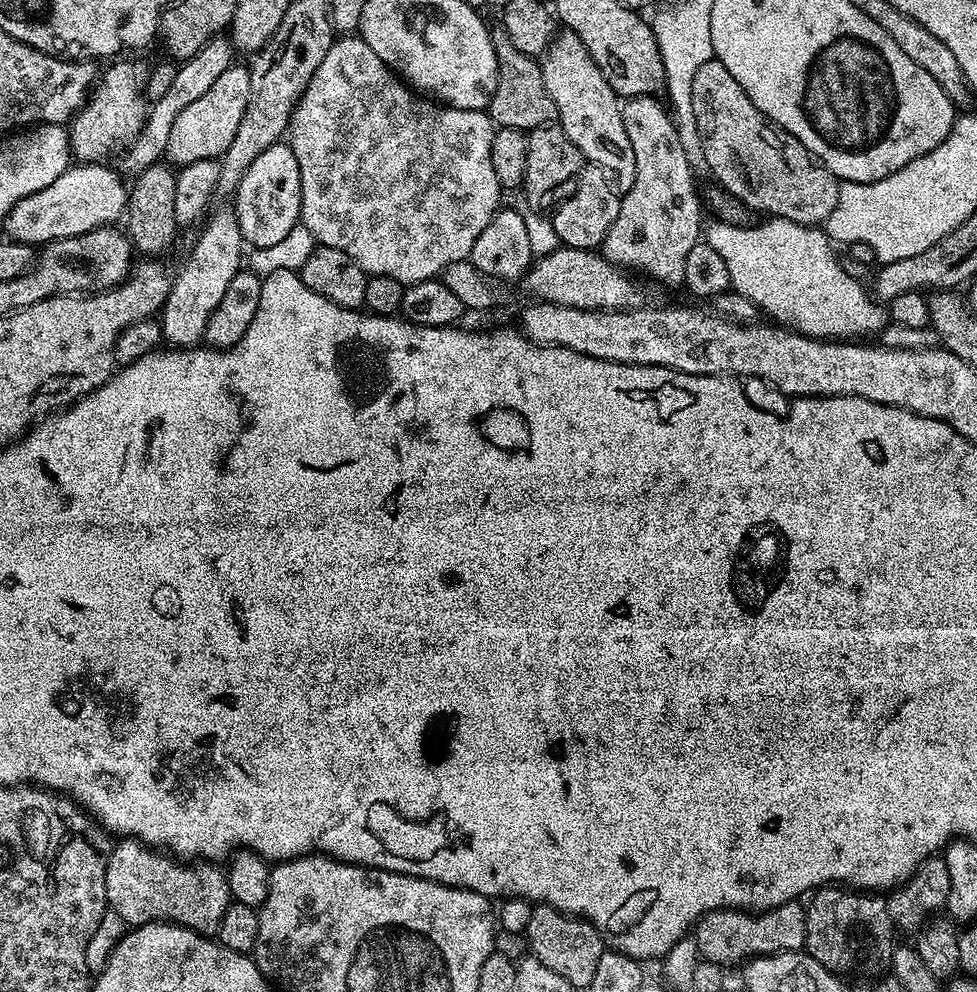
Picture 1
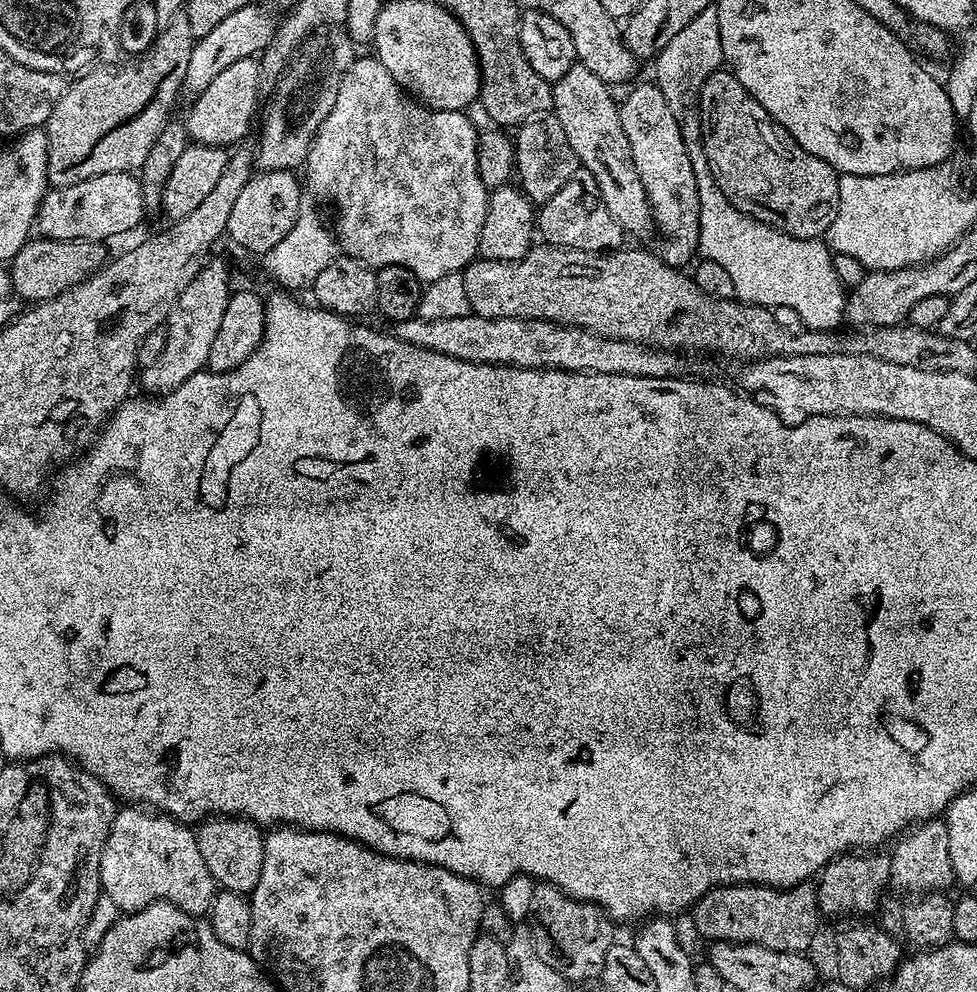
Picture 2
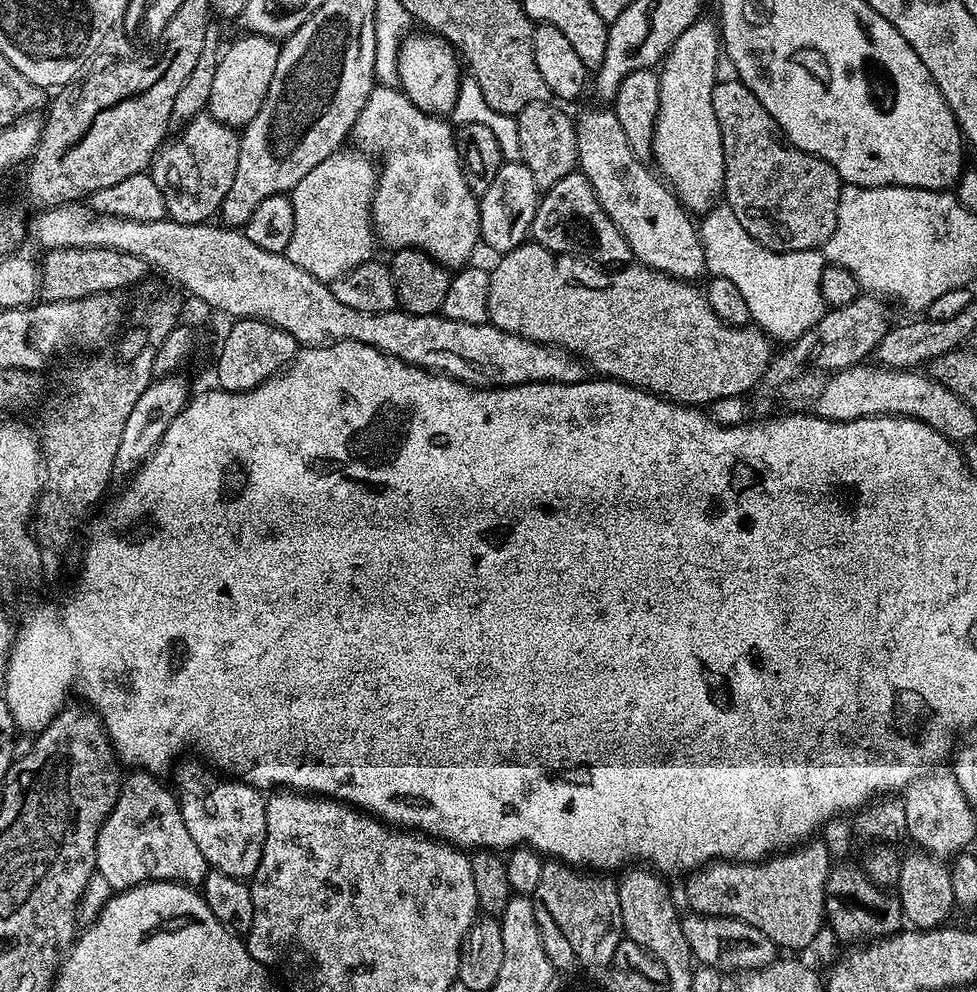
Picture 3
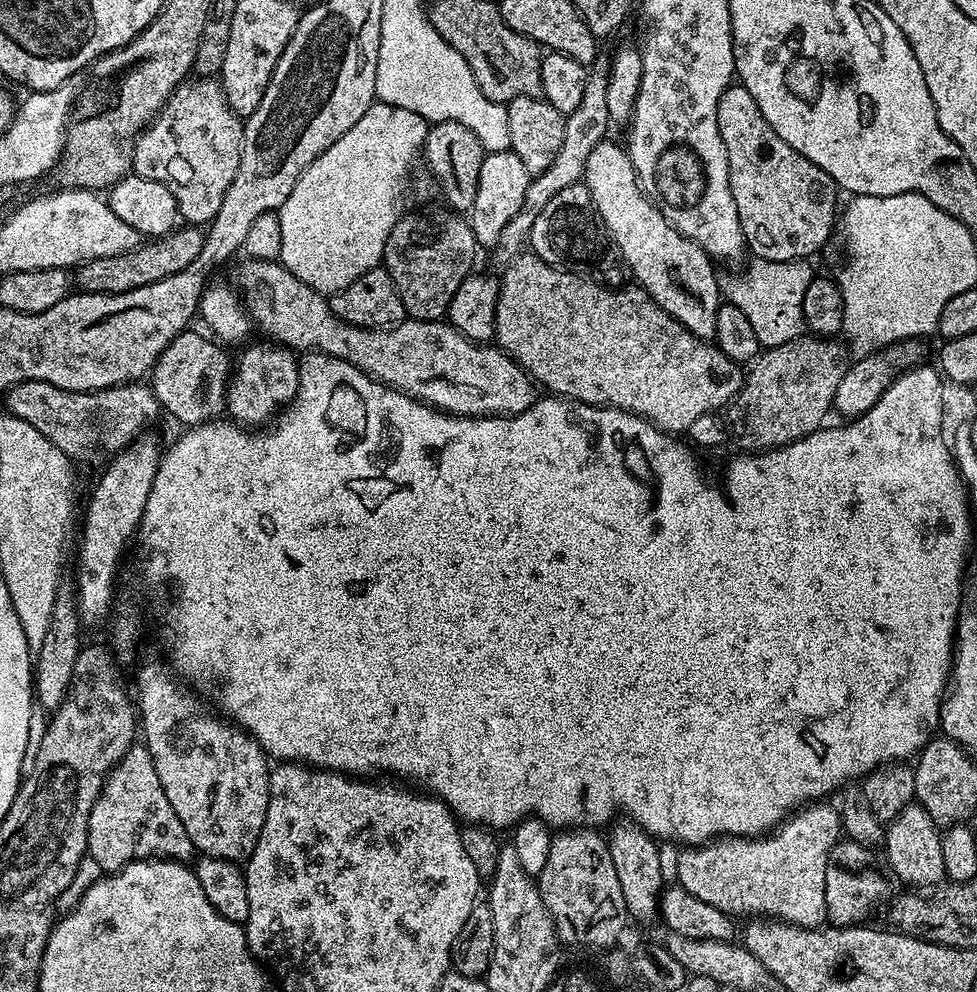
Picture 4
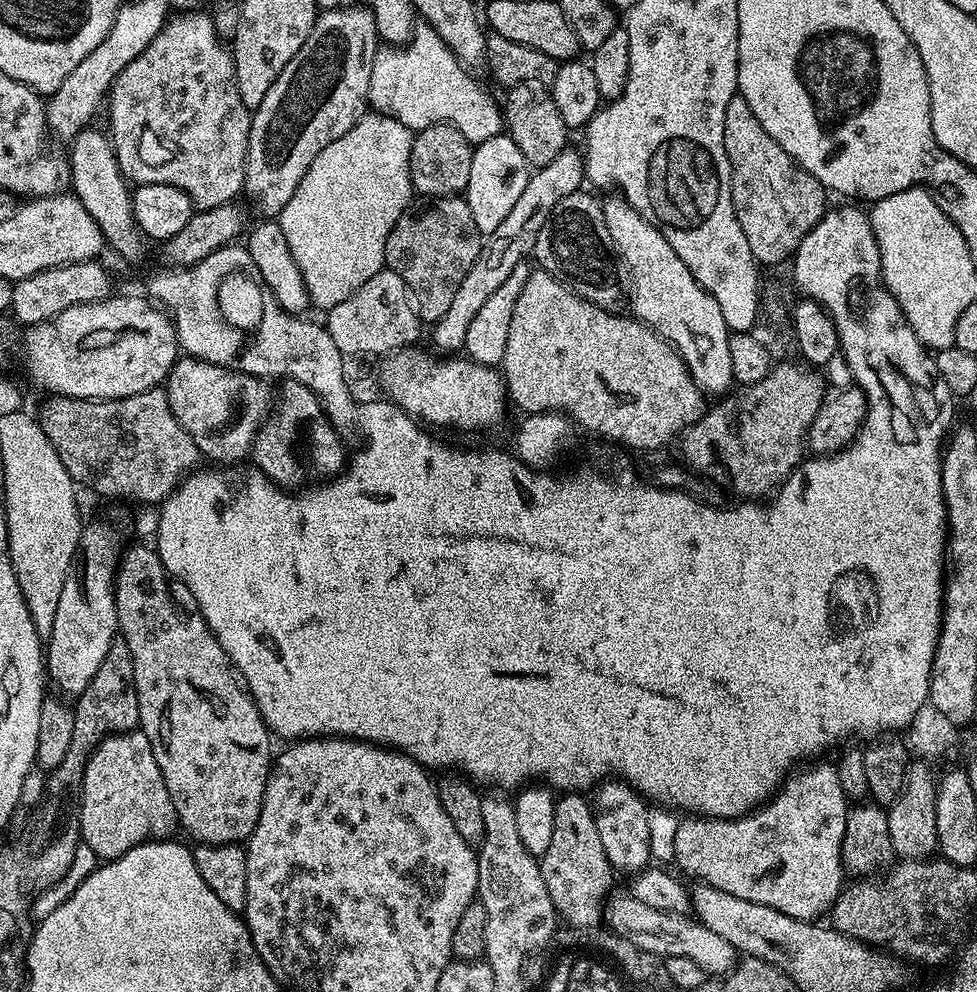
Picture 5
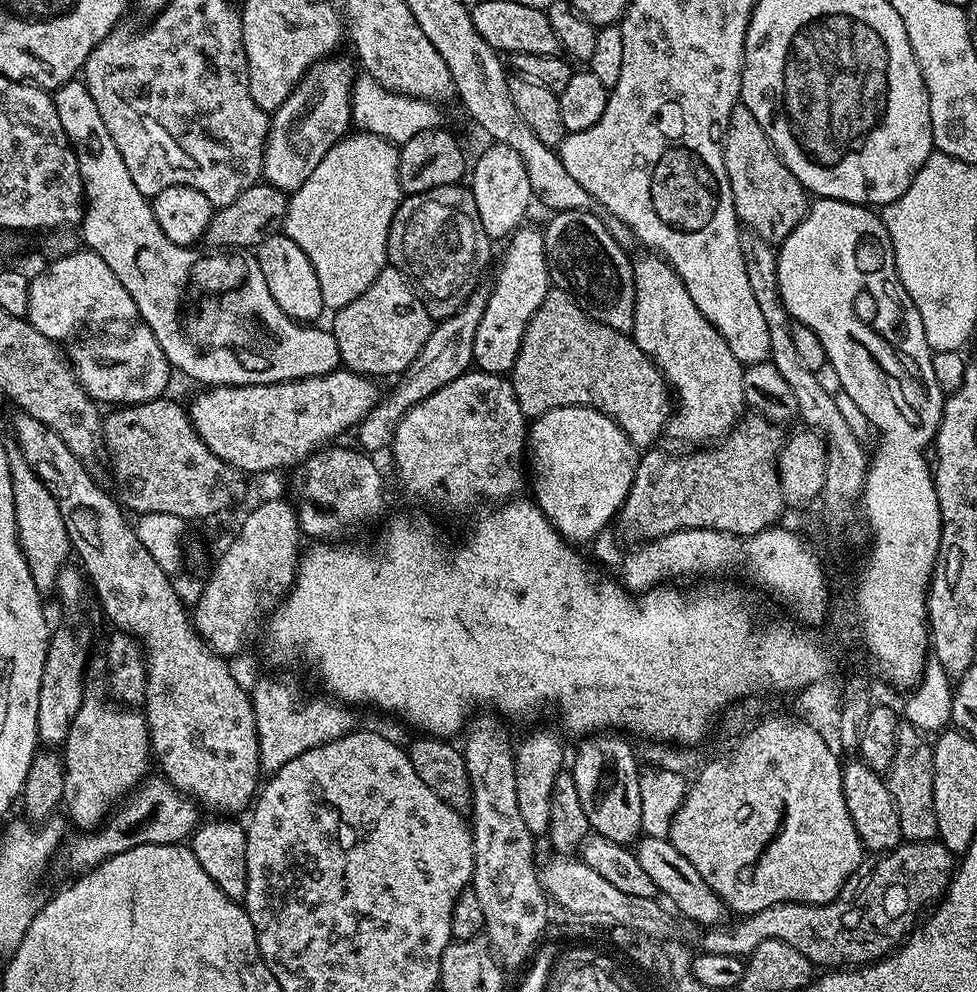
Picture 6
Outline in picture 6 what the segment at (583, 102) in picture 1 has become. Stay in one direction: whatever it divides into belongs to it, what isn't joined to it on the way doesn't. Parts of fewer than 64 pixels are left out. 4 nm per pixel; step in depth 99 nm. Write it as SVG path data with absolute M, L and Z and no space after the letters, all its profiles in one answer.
M644 254L632 265L634 274L634 326L630 333L633 340L647 356L652 357L652 363L659 368L665 380L674 389L674 411L668 418L667 435L681 440L688 446L708 446L719 442L728 435L741 419L745 411L744 395L742 394L742 378L745 365L730 354L730 346L718 334L718 330L704 317L702 310L694 306L694 298L686 294L686 286L682 278L668 264L667 260L659 254Z

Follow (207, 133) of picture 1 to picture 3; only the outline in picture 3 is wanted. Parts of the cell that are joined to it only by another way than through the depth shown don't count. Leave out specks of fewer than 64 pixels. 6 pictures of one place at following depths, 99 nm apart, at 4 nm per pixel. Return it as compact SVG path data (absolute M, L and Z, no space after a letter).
M240 34L232 45L220 53L220 61L214 70L214 83L210 85L207 115L214 117L227 128L243 129L258 114L270 86L274 68L278 63L281 45L269 36Z

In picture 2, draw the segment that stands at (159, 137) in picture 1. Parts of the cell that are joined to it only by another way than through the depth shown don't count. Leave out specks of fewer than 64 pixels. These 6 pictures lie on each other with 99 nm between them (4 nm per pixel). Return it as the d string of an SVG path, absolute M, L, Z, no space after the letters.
M249 2L242 6L242 10L234 10L234 14L222 18L222 22L218 22L218 26L210 30L210 34L199 37L193 43L190 50L190 66L186 66L186 78L182 85L185 93L198 94L206 90L206 86L210 86L210 82L214 82L214 78L218 78L218 74L222 74L222 70L230 66L230 62L242 62L259 57L274 38L278 25L277 17L272 17L273 13L265 8L259 8L256 2Z

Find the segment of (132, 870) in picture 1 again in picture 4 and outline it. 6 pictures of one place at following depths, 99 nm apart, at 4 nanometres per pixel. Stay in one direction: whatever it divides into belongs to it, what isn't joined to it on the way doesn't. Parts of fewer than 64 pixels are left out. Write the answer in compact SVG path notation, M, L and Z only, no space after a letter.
M131 747L117 764L113 764L108 779L104 781L100 797L90 810L87 855L92 857L94 862L98 862L104 874L115 874L127 864L134 863L136 859L159 858L177 862L188 862L193 859L194 849L190 842L190 834L186 834L182 822L178 822L178 814L174 814L174 806L170 806L166 799L166 790L162 790L162 782L158 782L158 773L154 771L154 762L147 747Z

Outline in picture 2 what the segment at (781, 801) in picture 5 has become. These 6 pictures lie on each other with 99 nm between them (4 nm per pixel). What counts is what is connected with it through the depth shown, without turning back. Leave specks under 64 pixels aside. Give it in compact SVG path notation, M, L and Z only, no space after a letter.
M808 882L795 884L792 888L766 888L763 884L724 884L721 888L710 890L699 902L692 905L690 915L692 915L692 924L696 927L697 934L705 936L705 941L715 942L724 940L727 944L757 944L758 946L766 946L770 950L778 950L779 952L799 952L801 954L809 951L807 948L811 946L812 939L816 936L816 927L819 926L820 920L822 921L822 913L818 906L816 889Z

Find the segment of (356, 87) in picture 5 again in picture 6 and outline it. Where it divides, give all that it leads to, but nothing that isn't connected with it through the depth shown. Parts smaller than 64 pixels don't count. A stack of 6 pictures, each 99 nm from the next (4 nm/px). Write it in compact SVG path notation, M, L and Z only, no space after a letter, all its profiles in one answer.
M332 56L308 68L282 106L271 113L264 144L263 179L276 189L295 192L352 126L352 86L356 73L351 64Z

